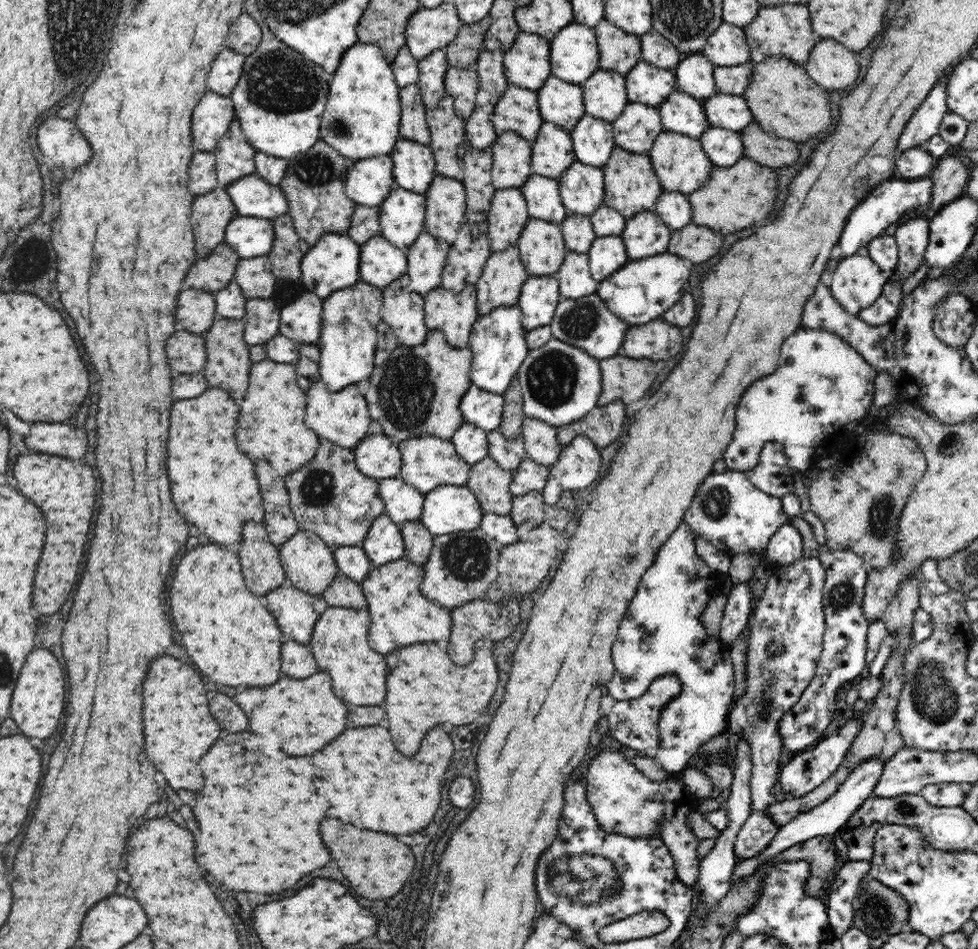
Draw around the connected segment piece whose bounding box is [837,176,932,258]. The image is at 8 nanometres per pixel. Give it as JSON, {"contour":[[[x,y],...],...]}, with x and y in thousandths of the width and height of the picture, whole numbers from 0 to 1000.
{"contour":[[[915,185],[908,191],[902,191],[866,230],[865,240],[856,257],[861,262],[861,272],[875,268],[881,259],[885,260],[891,253],[903,248],[911,236],[924,230],[925,224],[935,223],[937,219],[952,213],[952,207],[953,191],[949,185],[943,189],[926,190]]]}

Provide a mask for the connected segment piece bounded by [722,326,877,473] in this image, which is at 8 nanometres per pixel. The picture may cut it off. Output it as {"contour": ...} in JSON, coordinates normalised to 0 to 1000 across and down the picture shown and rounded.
{"contour":[[[818,344],[814,350],[810,350],[804,356],[793,390],[784,397],[770,403],[760,413],[752,434],[753,450],[749,454],[749,464],[738,484],[742,493],[748,496],[769,497],[777,489],[780,470],[789,466],[803,473],[810,494],[826,496],[835,489],[836,472],[862,455],[873,455],[877,448],[887,445],[887,434],[892,428],[893,403],[896,397],[896,391],[860,354],[839,346]]]}

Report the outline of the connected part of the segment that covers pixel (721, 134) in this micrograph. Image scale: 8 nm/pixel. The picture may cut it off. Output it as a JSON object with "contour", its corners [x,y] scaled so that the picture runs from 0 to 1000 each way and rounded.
{"contour":[[[727,133],[715,146],[724,166],[732,176],[751,175],[761,166],[758,140]]]}

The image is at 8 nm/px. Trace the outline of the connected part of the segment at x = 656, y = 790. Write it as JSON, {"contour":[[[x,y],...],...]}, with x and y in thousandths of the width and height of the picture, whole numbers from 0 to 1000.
{"contour":[[[745,763],[736,773],[732,773],[728,780],[720,782],[718,786],[714,786],[713,792],[708,795],[709,805],[702,804],[697,812],[685,815],[684,818],[676,822],[673,825],[667,825],[666,821],[661,820],[644,802],[642,802],[634,793],[624,792],[622,790],[609,791],[608,798],[604,801],[602,806],[600,821],[598,822],[597,829],[599,829],[599,844],[613,869],[613,874],[618,875],[618,878],[622,879],[634,879],[638,882],[654,883],[654,884],[666,884],[667,882],[675,883],[675,886],[679,886],[679,890],[685,897],[687,901],[690,918],[692,924],[701,933],[708,934],[715,929],[715,913],[717,905],[714,904],[714,890],[716,884],[712,881],[711,875],[704,868],[702,860],[706,857],[712,855],[715,846],[715,842],[698,823],[698,813],[701,810],[714,810],[714,804],[712,801],[717,798],[718,802],[721,799],[729,799],[730,797],[740,797],[744,793],[745,781],[751,779],[751,773],[745,767]]]}

